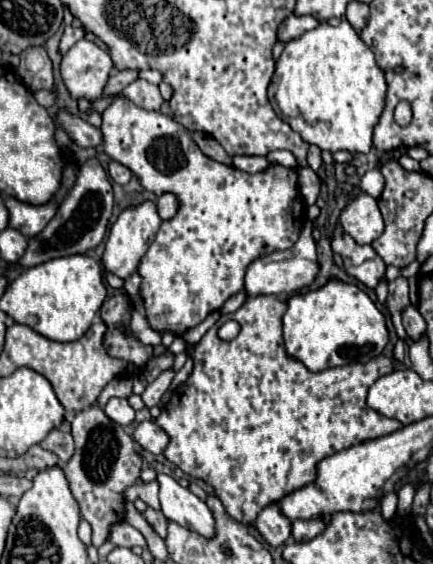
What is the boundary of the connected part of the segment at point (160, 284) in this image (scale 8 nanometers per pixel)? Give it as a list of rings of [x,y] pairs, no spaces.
[[[124,96],[114,98],[114,102],[102,112],[102,126],[100,126],[100,130],[102,130],[102,148],[104,148],[104,152],[106,152],[112,160],[116,160],[116,162],[124,164],[126,168],[130,168],[130,170],[138,176],[140,184],[142,184],[146,190],[154,192],[156,196],[160,196],[160,194],[164,194],[164,192],[174,192],[174,194],[178,196],[178,200],[180,200],[178,214],[176,214],[172,220],[162,222],[160,230],[158,230],[158,234],[156,234],[156,240],[152,242],[150,250],[144,254],[144,258],[140,260],[138,270],[136,270],[136,272],[140,274],[140,278],[142,278],[140,294],[142,294],[144,308],[146,308],[146,318],[148,318],[148,324],[150,324],[152,330],[156,330],[156,332],[160,332],[160,334],[170,332],[170,334],[174,334],[174,336],[180,336],[180,334],[184,334],[186,330],[198,326],[210,312],[220,310],[222,304],[224,304],[230,296],[234,296],[236,292],[240,292],[240,290],[244,288],[246,270],[248,270],[248,266],[250,266],[254,260],[258,260],[260,256],[272,254],[272,252],[276,252],[276,250],[288,250],[288,248],[292,248],[294,242],[298,240],[300,228],[302,228],[304,218],[306,218],[306,204],[304,204],[304,200],[302,200],[302,196],[300,196],[300,192],[298,192],[296,168],[284,168],[284,166],[278,166],[278,164],[276,164],[276,166],[270,166],[266,172],[260,172],[260,174],[246,174],[246,172],[242,172],[242,170],[238,170],[238,168],[234,168],[234,166],[224,166],[224,164],[220,164],[220,162],[216,162],[216,160],[204,156],[204,154],[200,152],[200,148],[196,146],[196,142],[192,140],[190,132],[188,132],[182,124],[178,124],[174,118],[170,118],[170,116],[166,116],[166,114],[162,114],[162,112],[148,112],[148,110],[136,106],[132,100],[124,98]]]

